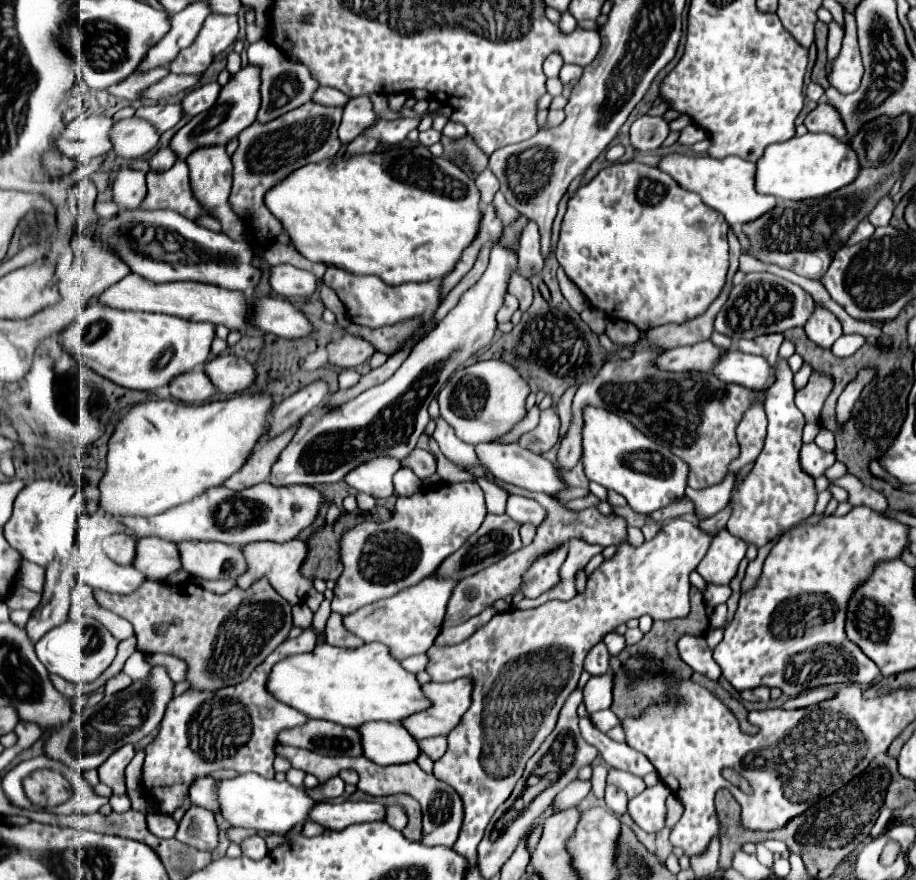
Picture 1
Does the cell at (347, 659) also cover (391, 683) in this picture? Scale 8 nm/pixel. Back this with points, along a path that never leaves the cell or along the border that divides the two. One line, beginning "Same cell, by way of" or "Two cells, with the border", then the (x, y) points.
Same cell, by way of (392, 690)

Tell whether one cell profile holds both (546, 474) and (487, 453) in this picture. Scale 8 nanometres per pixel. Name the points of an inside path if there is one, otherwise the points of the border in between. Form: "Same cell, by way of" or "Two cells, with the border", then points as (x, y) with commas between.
Same cell, by way of (489, 454)

